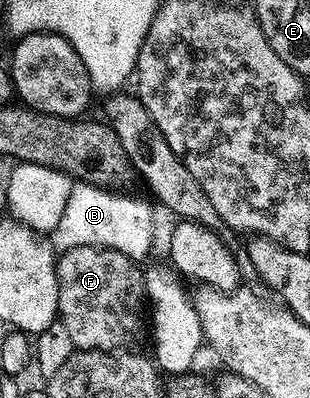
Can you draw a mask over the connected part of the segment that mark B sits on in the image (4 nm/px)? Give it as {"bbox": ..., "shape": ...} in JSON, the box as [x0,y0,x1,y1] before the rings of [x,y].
{"bbox":[49,181,155,261],"shape":[[[79,181],[72,186],[61,221],[57,221],[49,233],[50,246],[59,253],[74,247],[108,247],[130,259],[143,261],[155,239],[155,215],[150,205],[127,195],[114,195],[93,184],[91,181]]]}

